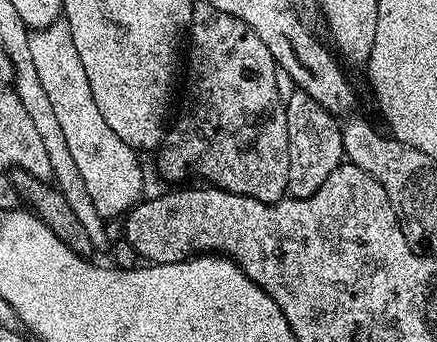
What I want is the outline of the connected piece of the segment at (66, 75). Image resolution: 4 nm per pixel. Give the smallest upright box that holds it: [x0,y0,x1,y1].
[29,23,142,219]

